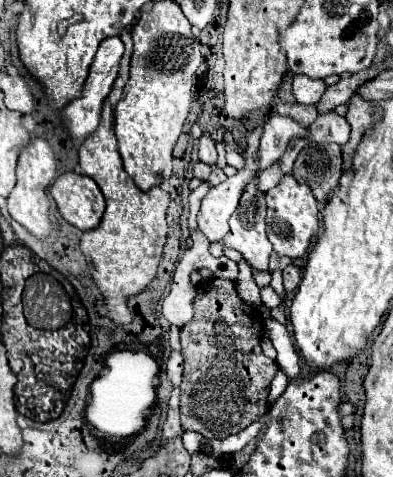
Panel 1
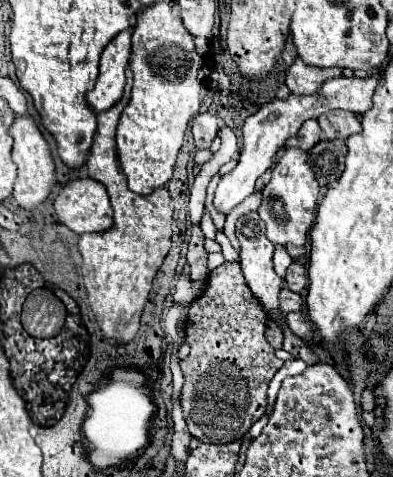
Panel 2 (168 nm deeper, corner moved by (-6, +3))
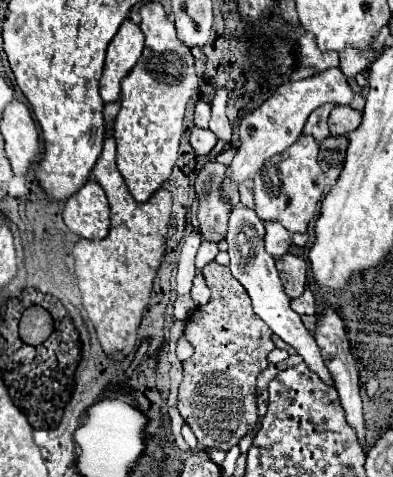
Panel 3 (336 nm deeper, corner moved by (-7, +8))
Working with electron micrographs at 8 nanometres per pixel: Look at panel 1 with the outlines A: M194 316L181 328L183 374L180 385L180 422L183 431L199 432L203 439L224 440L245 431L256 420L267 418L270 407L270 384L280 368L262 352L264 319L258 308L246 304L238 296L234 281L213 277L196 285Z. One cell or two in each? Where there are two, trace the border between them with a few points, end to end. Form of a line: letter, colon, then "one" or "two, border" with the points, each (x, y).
A: one

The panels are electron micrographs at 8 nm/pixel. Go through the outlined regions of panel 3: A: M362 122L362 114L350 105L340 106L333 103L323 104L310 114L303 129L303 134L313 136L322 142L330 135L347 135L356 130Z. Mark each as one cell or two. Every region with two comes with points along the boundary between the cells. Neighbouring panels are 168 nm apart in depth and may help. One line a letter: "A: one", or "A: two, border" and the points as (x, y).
A: two, border (335, 105), (327, 117), (330, 134)

